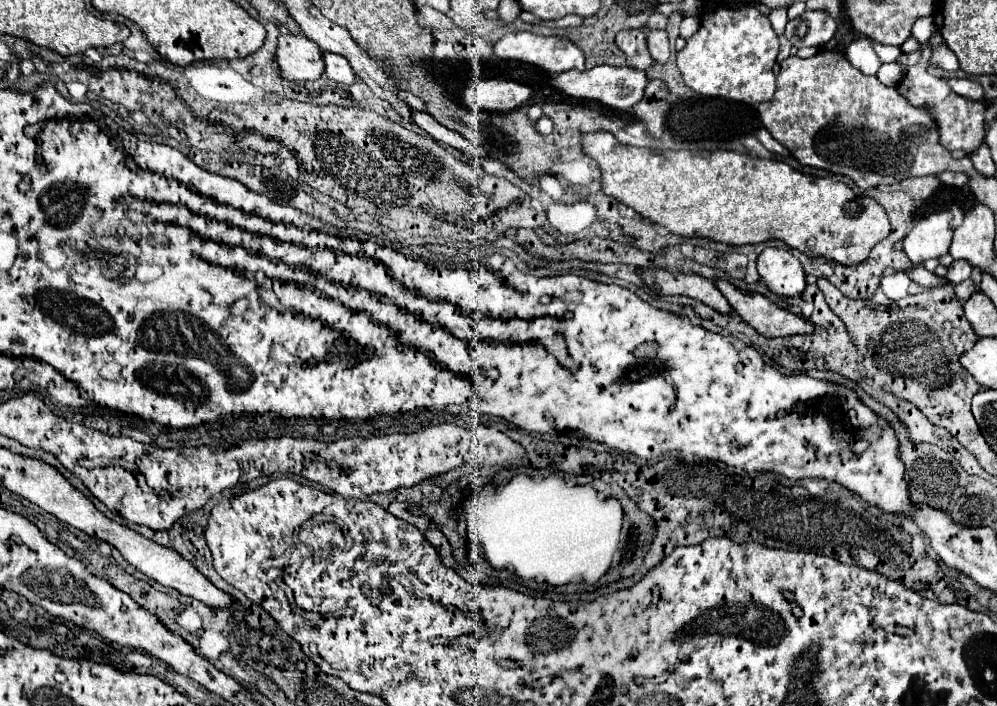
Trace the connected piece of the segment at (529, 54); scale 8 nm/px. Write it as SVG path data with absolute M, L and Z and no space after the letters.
M506 32L496 44L494 44L494 54L502 60L518 60L518 62L528 62L534 66L540 66L548 72L560 74L566 70L584 70L584 52L570 42L568 38L548 38L548 36L538 36L532 32Z

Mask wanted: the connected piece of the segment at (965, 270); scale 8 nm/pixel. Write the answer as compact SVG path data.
M954 260L950 266L948 266L948 274L946 278L950 280L950 284L960 284L964 280L970 278L970 272L972 272L972 266L968 266L966 260Z

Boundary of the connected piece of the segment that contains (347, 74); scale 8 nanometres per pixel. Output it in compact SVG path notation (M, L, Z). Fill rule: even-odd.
M328 52L328 54L324 54L324 60L326 60L326 76L330 80L342 82L342 84L352 84L358 80L356 72L352 70L350 62L344 56Z

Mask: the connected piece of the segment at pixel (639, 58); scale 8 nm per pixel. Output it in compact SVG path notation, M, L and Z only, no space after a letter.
M622 30L616 36L618 48L626 54L628 68L648 70L652 66L652 56L646 46L646 32L644 30Z

